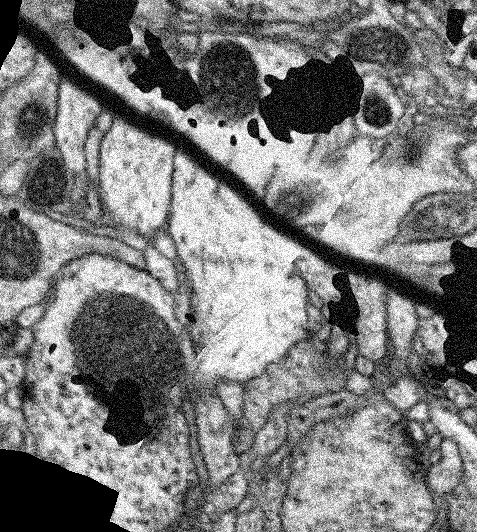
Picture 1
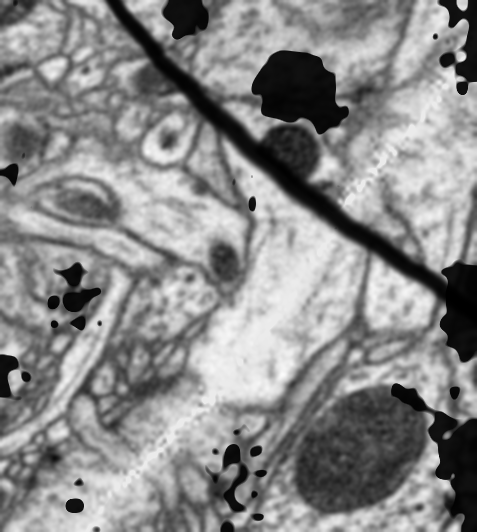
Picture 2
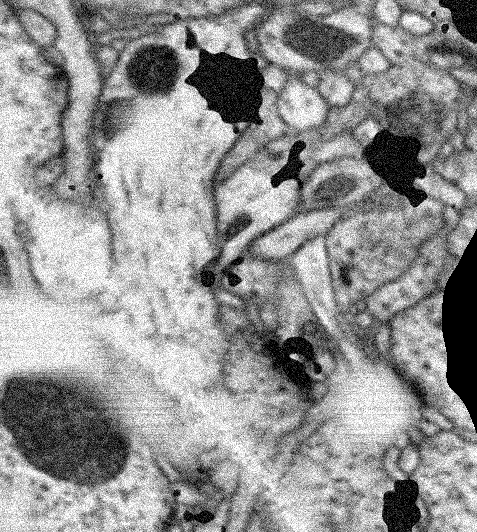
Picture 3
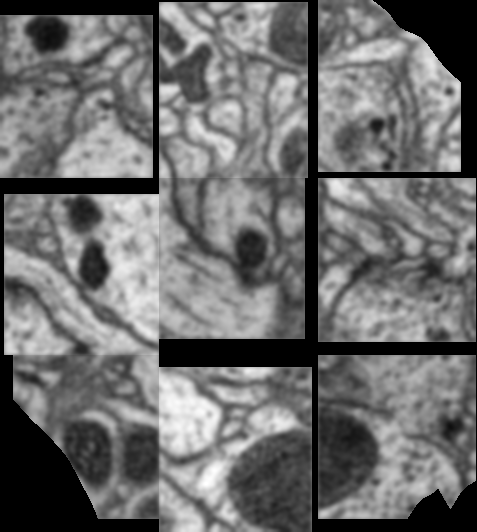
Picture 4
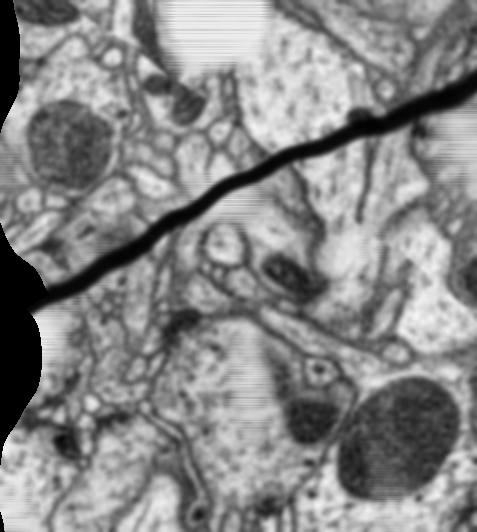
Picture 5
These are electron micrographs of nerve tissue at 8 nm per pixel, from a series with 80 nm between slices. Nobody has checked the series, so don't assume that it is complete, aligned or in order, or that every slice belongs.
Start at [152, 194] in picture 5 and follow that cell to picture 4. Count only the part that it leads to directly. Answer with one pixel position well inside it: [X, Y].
[281, 101]

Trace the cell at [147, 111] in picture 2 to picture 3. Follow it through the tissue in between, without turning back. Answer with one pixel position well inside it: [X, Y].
[334, 87]

